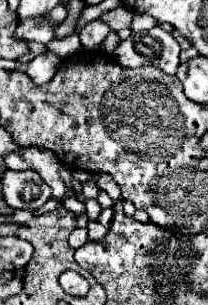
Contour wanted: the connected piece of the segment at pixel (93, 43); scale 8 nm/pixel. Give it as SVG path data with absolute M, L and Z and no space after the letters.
M92 20L82 28L80 42L86 50L100 50L100 44L104 42L104 38L110 32L112 32L112 28L108 24L104 24L102 20Z

